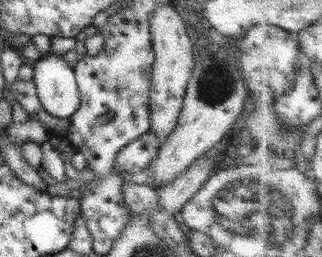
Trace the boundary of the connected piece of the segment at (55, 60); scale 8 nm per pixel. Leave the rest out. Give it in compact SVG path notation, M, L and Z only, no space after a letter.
M49 55L37 60L31 69L40 108L58 119L70 116L79 105L72 67L61 56Z

